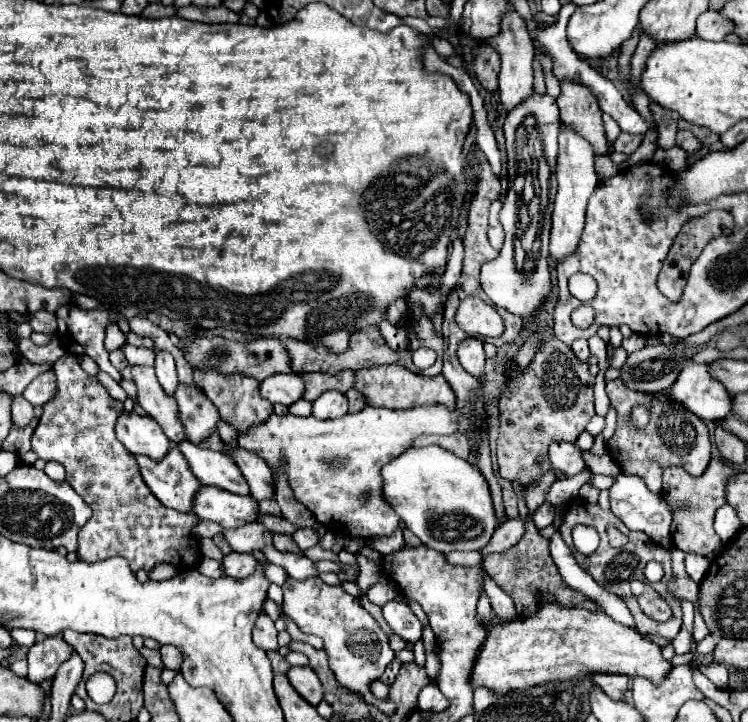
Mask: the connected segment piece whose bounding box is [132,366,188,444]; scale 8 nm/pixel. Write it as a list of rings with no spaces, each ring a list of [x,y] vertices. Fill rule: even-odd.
[[[134,366],[132,368],[134,384],[138,386],[138,404],[162,426],[164,434],[174,442],[180,444],[188,440],[184,426],[178,418],[178,406],[174,396],[164,394],[154,368],[152,366]]]

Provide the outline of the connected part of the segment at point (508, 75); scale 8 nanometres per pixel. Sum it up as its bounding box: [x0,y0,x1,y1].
[488,12,534,112]

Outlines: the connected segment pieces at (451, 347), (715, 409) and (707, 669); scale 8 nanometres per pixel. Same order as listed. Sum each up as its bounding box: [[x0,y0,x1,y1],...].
[[444,324,480,406],[668,362,732,420],[692,656,728,688]]

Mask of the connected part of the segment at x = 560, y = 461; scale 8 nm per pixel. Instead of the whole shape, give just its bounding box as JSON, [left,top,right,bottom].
[550,442,586,476]

